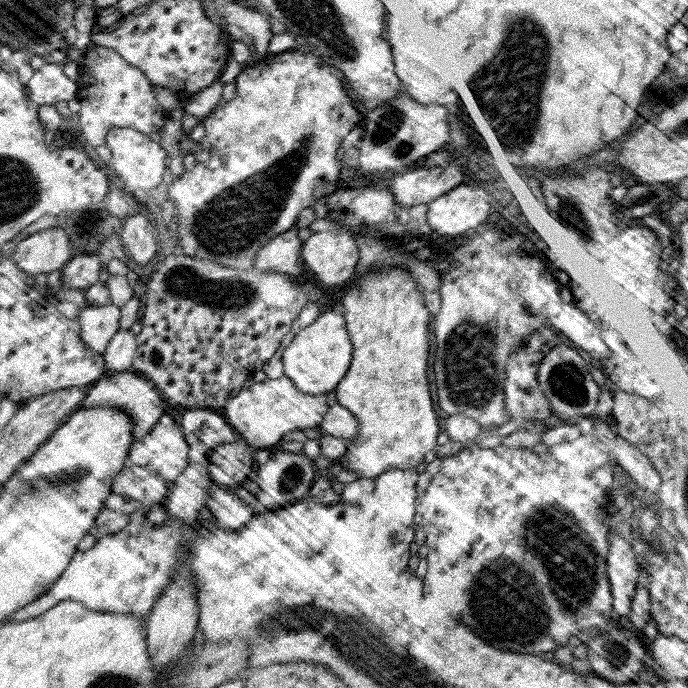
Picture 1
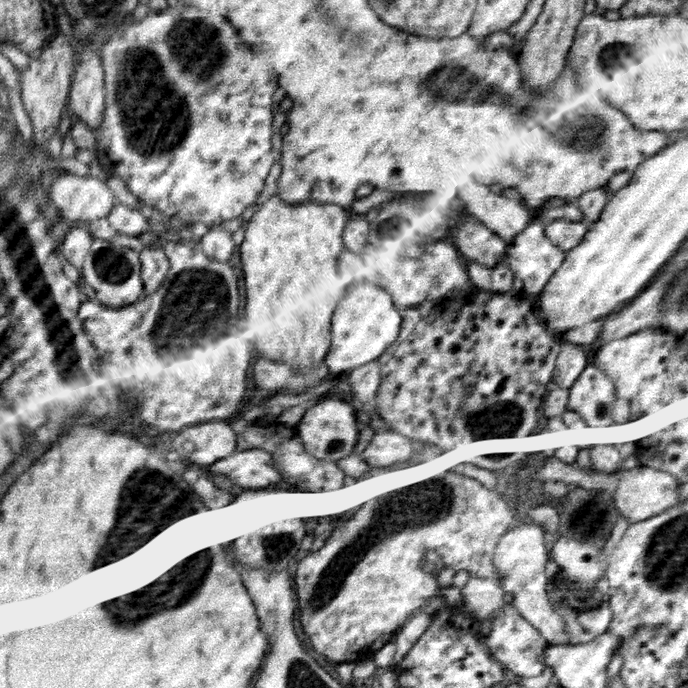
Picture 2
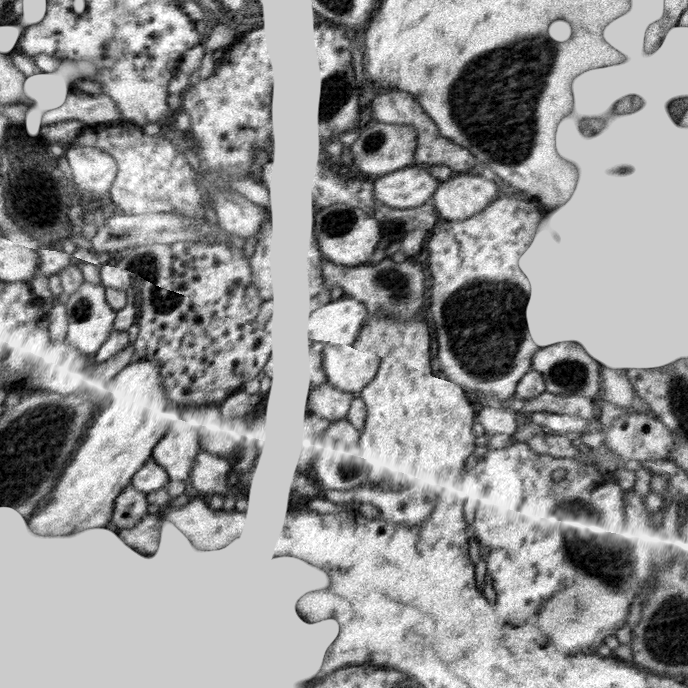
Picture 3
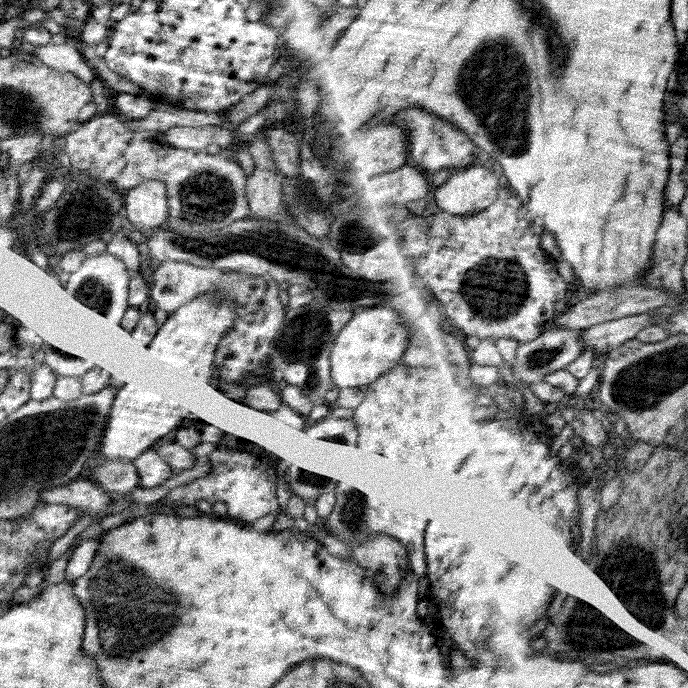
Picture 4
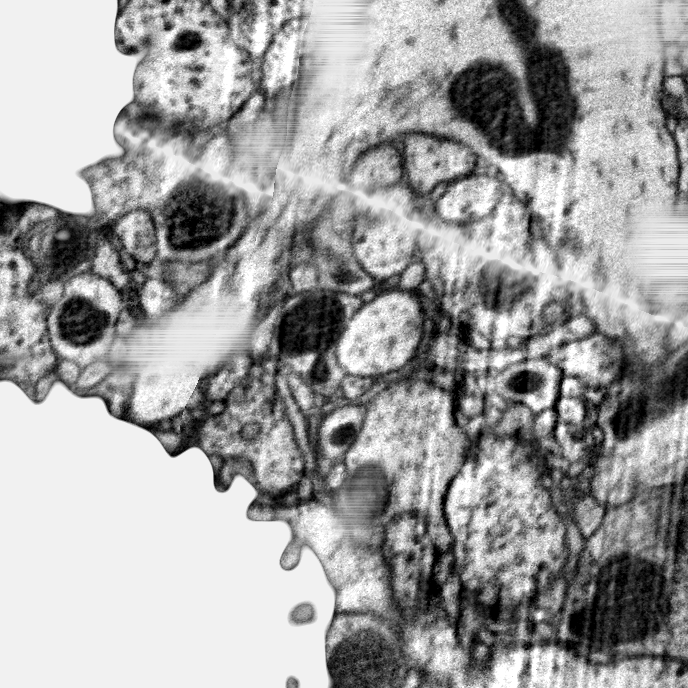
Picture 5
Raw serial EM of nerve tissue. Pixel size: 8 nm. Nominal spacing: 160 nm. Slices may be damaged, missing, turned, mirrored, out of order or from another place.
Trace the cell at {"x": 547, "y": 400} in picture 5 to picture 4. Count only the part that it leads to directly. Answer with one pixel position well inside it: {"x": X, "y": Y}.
{"x": 558, "y": 348}

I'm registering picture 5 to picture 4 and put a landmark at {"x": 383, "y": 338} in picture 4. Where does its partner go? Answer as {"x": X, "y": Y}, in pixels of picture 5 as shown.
{"x": 384, "y": 328}

